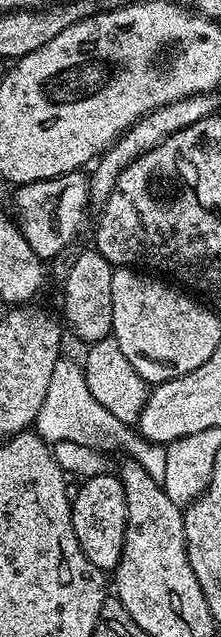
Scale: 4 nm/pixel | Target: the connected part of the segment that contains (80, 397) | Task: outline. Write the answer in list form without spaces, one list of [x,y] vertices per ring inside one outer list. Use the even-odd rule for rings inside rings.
[[[67,356],[60,360],[53,368],[53,375],[49,382],[48,393],[41,402],[41,408],[37,412],[33,430],[47,444],[55,445],[57,442],[69,441],[80,443],[81,446],[89,446],[95,451],[112,453],[111,450],[119,450],[128,459],[135,460],[143,470],[148,471],[149,478],[153,482],[162,484],[165,482],[166,473],[166,447],[153,443],[140,435],[138,429],[121,423],[97,402],[97,398],[89,391],[85,382],[83,367],[78,361],[71,361]]]

